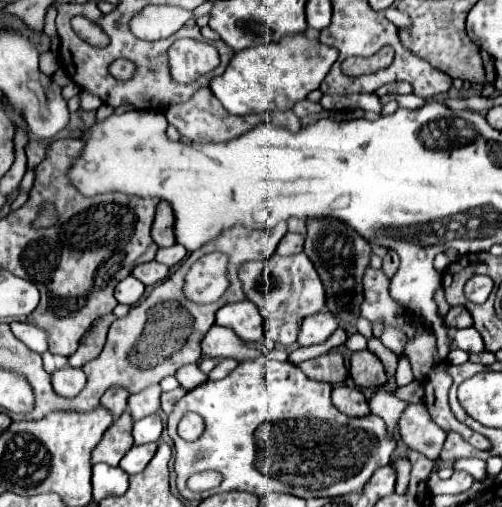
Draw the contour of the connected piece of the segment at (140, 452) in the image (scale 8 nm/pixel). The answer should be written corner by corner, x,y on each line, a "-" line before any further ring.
157,443
133,445
133,447
127,451
127,455
121,459
119,467
121,467
123,471
127,471
129,475
141,473
141,471
147,467
147,463
153,459
155,451
157,451

